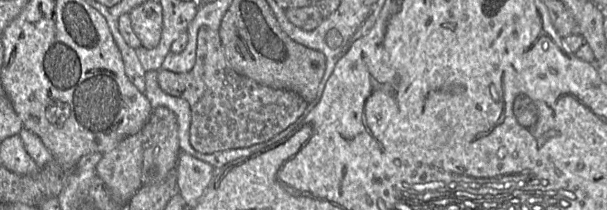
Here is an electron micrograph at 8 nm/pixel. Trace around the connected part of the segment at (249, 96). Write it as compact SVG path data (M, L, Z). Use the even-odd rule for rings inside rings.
M202 26L198 31L196 61L192 70L187 73L173 73L160 69L157 74L158 85L166 94L183 98L189 103L191 109L190 143L194 150L205 154L247 148L263 143L290 127L293 132L308 104L294 92L263 86L236 73L225 58L218 32L207 26Z

